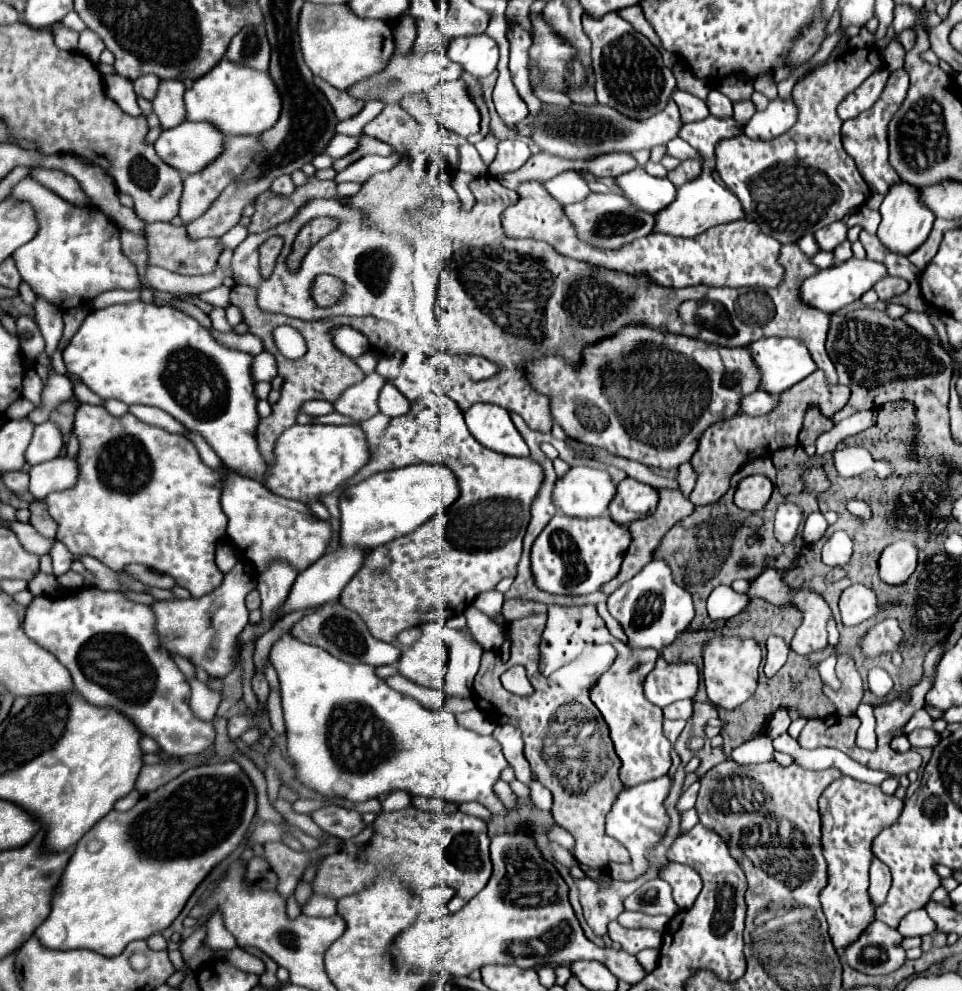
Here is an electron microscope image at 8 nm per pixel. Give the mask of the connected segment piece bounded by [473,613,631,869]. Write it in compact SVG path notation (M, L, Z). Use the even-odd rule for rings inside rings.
M535 613L509 623L511 657L507 663L501 663L501 657L495 651L483 653L481 667L473 683L477 707L487 715L491 715L495 723L507 721L523 731L525 757L527 761L531 761L531 773L553 793L553 809L551 809L553 819L573 835L577 861L597 869L605 869L607 863L611 861L629 863L631 858L627 849L605 833L605 815L609 813L617 793L623 789L617 771L621 767L621 761L615 755L613 741L609 737L609 727L589 697L593 683L597 683L599 675L603 675L611 667L617 651L613 649L613 645L603 643L599 645L599 665L589 663L587 657L585 659L581 657L571 663L571 669L557 669L553 675L543 677L539 673L539 641L545 629L545 621L547 615ZM513 665L523 665L527 669L529 681L535 689L531 697L513 695L501 685L499 677ZM589 725L591 725L591 735L587 741L591 743L587 743L585 749L581 749L579 759L567 759L569 753L547 751L549 745L555 743L555 739L577 737Z

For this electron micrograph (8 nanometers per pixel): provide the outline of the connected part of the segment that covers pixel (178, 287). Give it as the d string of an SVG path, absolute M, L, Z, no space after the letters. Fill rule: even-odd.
M149 267L147 269L147 281L159 289L159 291L167 291L173 295L179 293L191 293L191 295L199 295L203 291L209 291L213 287L219 287L223 277L231 275L231 269L221 269L217 267L211 275L207 277L185 277L179 273L171 273L167 269L159 269L159 267Z

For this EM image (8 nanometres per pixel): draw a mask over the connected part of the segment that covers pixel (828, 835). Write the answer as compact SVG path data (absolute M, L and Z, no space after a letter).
M843 775L833 781L819 799L819 811L823 821L821 847L828 864L829 883L821 891L823 913L829 923L829 935L837 951L843 951L847 943L859 939L859 935L875 921L875 905L869 897L869 865L873 859L871 841L889 825L893 825L903 809L903 801L895 795L885 795L881 787L861 783Z

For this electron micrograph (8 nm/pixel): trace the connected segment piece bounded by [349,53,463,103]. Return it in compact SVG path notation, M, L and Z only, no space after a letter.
M427 53L427 55L393 55L387 63L387 69L365 79L363 83L355 85L349 89L351 95L355 95L361 101L369 101L373 97L381 97L385 103L397 103L403 95L407 93L427 93L429 89L433 89L437 83L441 81L455 81L463 75L463 67L459 67L459 63L451 63L451 59L447 59L445 55L435 55L435 53Z

